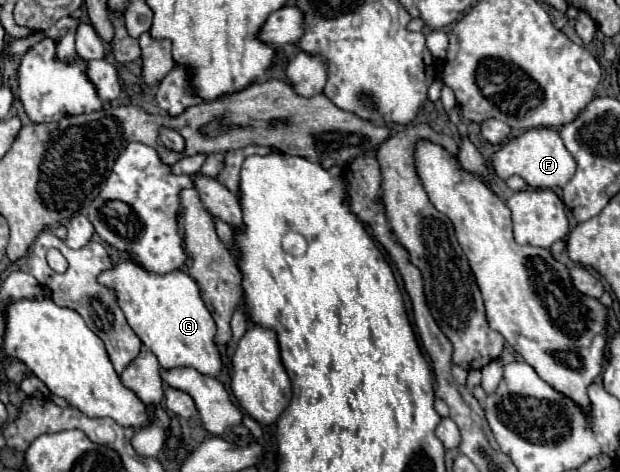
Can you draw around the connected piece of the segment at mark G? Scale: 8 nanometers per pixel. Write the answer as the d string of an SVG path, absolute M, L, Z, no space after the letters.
M121 257L119 263L105 269L97 281L115 293L129 327L139 335L143 345L155 353L163 369L185 365L211 377L219 373L221 357L213 341L215 321L201 299L197 281L191 275L175 269L159 277L159 273L147 273L147 269L135 265L131 257Z

